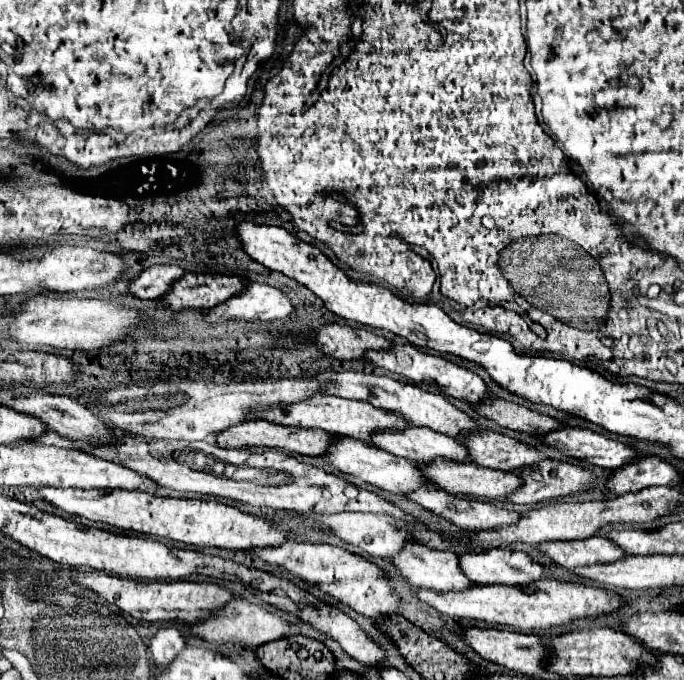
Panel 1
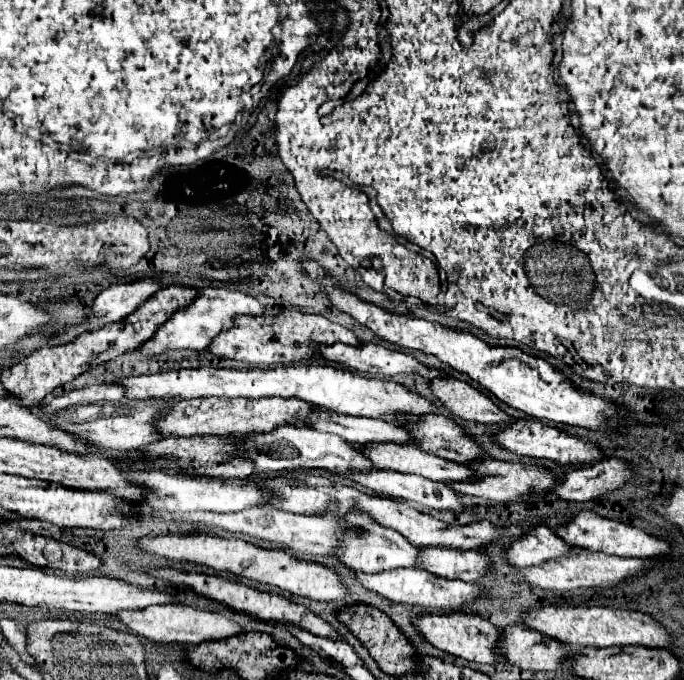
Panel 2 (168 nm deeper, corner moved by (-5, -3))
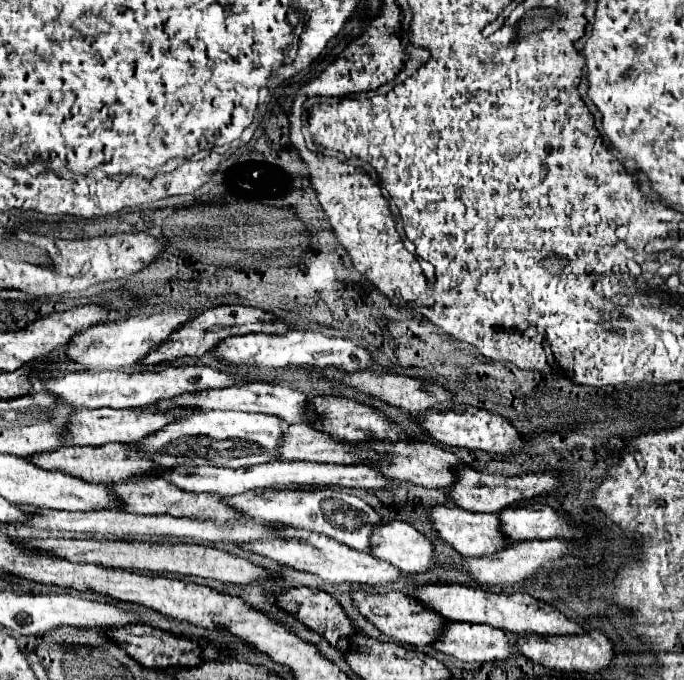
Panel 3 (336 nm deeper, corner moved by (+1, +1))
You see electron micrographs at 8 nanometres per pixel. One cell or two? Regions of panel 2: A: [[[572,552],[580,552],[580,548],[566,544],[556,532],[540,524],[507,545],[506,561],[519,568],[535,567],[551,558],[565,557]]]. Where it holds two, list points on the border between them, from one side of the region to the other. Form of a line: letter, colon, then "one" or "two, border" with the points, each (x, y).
A: one

